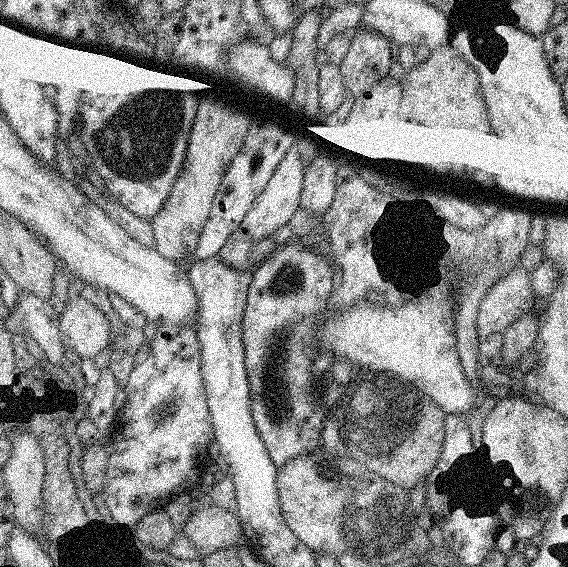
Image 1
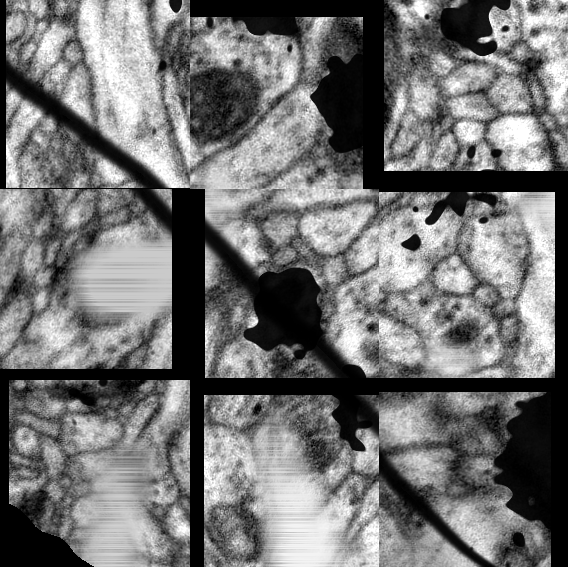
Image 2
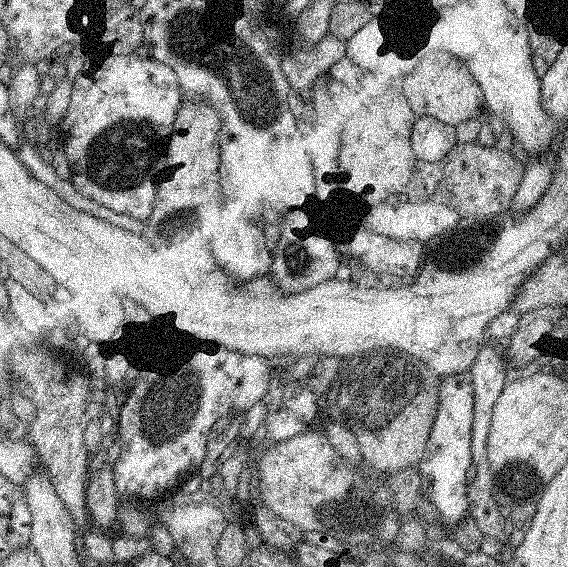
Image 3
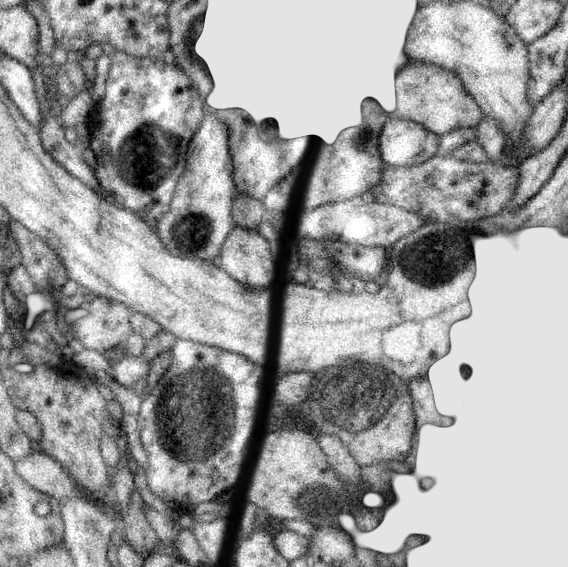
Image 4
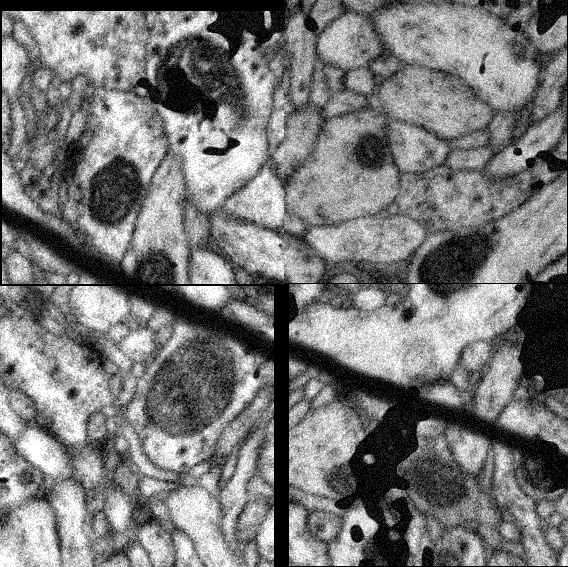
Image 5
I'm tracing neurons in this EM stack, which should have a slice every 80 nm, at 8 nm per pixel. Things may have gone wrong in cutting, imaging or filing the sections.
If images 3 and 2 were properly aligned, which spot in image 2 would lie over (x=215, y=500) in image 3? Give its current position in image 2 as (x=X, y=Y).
(x=119, y=423)

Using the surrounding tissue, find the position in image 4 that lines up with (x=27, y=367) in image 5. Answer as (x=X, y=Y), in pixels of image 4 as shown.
(x=34, y=390)

